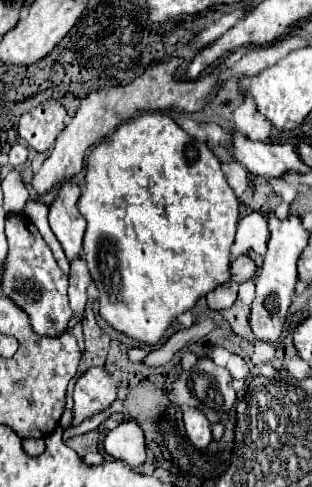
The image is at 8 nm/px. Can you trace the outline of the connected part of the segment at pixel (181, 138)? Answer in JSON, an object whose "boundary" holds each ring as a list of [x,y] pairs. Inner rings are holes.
{"boundary":[[[164,113],[132,117],[92,149],[86,161],[86,183],[78,209],[88,223],[84,259],[100,291],[100,315],[128,337],[158,345],[176,315],[188,311],[200,295],[230,279],[230,247],[238,223],[238,197],[206,143],[184,133]]]}

